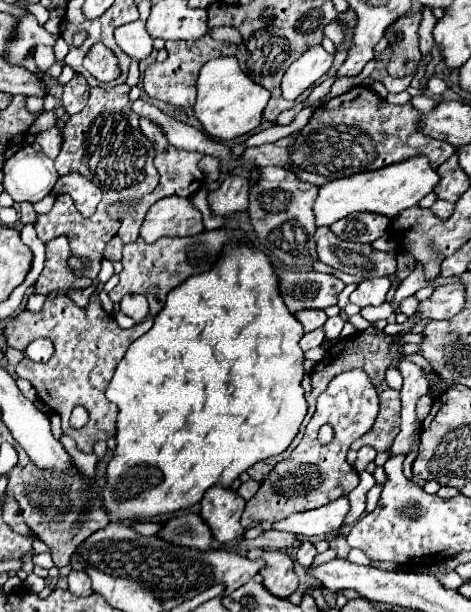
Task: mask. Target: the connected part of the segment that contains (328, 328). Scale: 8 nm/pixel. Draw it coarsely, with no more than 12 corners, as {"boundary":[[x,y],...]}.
{"boundary":[[341,315],[329,317],[323,325],[329,341],[337,339],[345,321]]}

